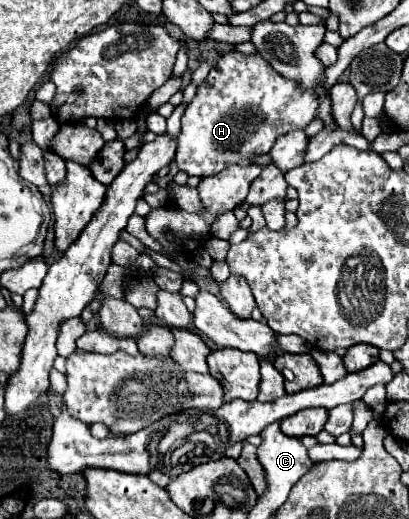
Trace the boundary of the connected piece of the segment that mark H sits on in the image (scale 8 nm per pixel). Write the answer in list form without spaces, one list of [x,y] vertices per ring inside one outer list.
[[[239,51],[225,53],[219,63],[209,71],[207,79],[197,87],[197,95],[187,105],[185,115],[181,117],[181,135],[177,137],[177,165],[189,175],[215,175],[227,165],[247,165],[253,155],[267,153],[279,135],[289,131],[305,129],[317,113],[317,99],[309,93],[309,99],[303,99],[303,91],[295,81],[281,77],[261,55],[243,55]]]

